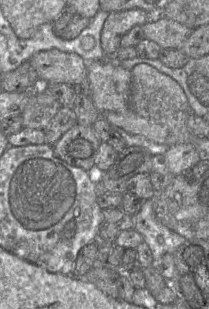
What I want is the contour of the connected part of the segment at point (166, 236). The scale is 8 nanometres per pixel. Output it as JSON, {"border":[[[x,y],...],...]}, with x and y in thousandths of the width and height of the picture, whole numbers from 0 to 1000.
{"border":[[[732,638],[684,647],[675,676],[646,696],[641,744],[670,754],[708,790],[732,841],[761,841],[785,822],[833,822],[837,812],[895,777],[775,728],[732,683]]]}

